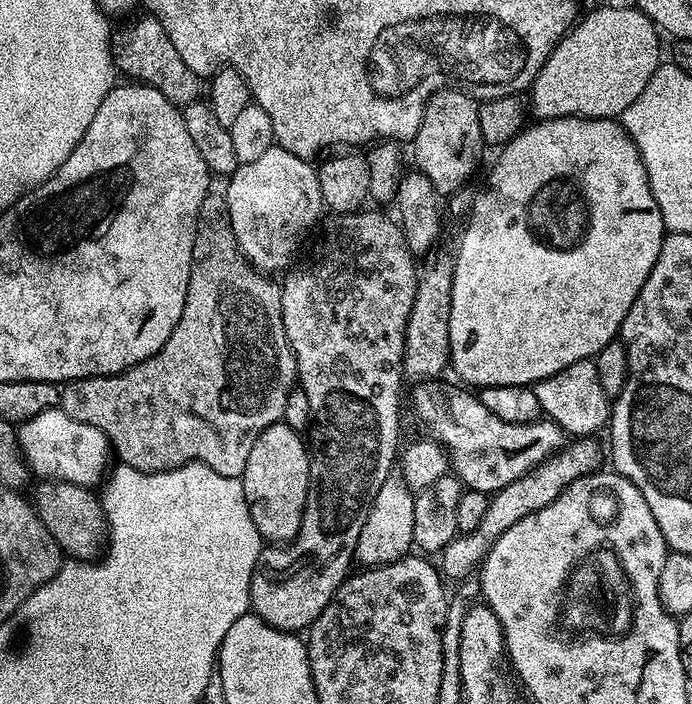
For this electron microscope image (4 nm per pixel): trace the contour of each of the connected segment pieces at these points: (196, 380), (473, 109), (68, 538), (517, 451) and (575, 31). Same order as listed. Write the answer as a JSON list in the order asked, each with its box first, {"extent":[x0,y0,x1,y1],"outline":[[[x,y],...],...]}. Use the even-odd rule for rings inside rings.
[{"extent":[60,194,297,477],"outline":[[[210,194],[202,202],[196,219],[196,237],[194,238],[194,250],[192,251],[192,265],[190,266],[190,282],[186,290],[186,302],[182,306],[182,318],[178,318],[178,326],[166,338],[162,350],[158,350],[150,358],[130,366],[125,372],[119,372],[113,376],[91,376],[81,380],[69,380],[60,388],[60,406],[74,422],[86,422],[86,426],[94,426],[106,434],[111,451],[115,459],[121,464],[130,466],[139,472],[169,472],[175,468],[181,468],[184,464],[205,464],[223,476],[243,477],[246,470],[246,458],[250,458],[250,446],[272,424],[281,423],[286,398],[297,383],[296,359],[292,353],[290,342],[286,338],[286,330],[282,322],[282,302],[280,301],[281,285],[276,284],[261,269],[257,268],[243,252],[232,229],[232,223],[228,217],[228,201],[223,195]]]},{"extent":[410,88,485,194],"outline":[[[454,88],[436,92],[428,99],[422,122],[418,126],[418,134],[416,139],[411,141],[410,148],[416,155],[415,167],[442,194],[458,191],[476,172],[480,148],[485,147],[482,126],[478,126],[479,113],[478,101]]]},{"extent":[34,480,110,562],"outline":[[[61,480],[40,482],[36,488],[34,507],[46,530],[50,530],[50,534],[55,538],[61,553],[74,560],[92,562],[105,551],[106,541],[110,536],[110,525],[104,517],[101,497],[93,489]]]},{"extent":[412,379,566,494],"outline":[[[425,379],[413,390],[412,412],[424,427],[423,435],[444,449],[451,471],[465,489],[495,494],[564,447],[566,433],[553,420],[541,418],[532,424],[502,422],[482,406],[475,391],[438,381]]]},{"extent":[530,6,661,120],"outline":[[[635,6],[629,8],[596,8],[584,15],[568,29],[567,34],[556,43],[556,49],[546,58],[542,70],[530,89],[530,100],[540,120],[553,120],[559,116],[590,116],[593,118],[619,118],[646,90],[646,82],[660,67],[661,33],[652,19]]]}]

